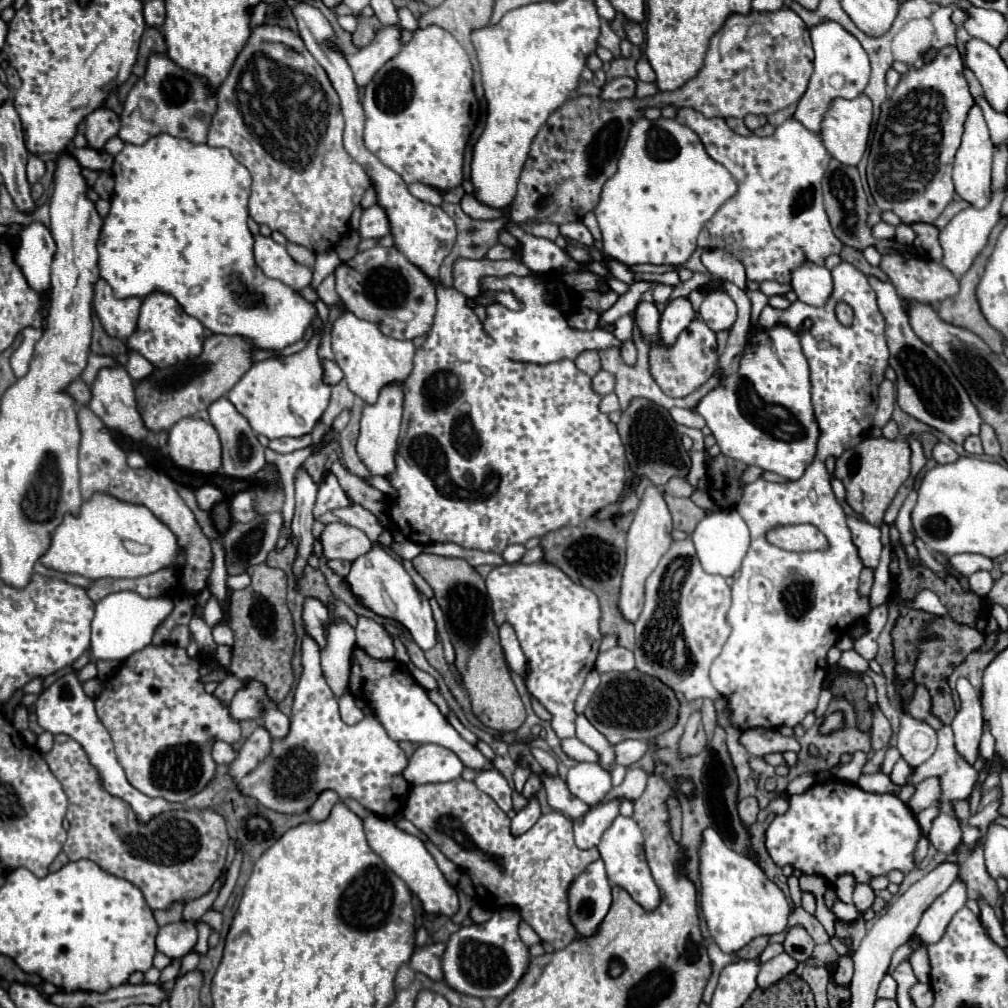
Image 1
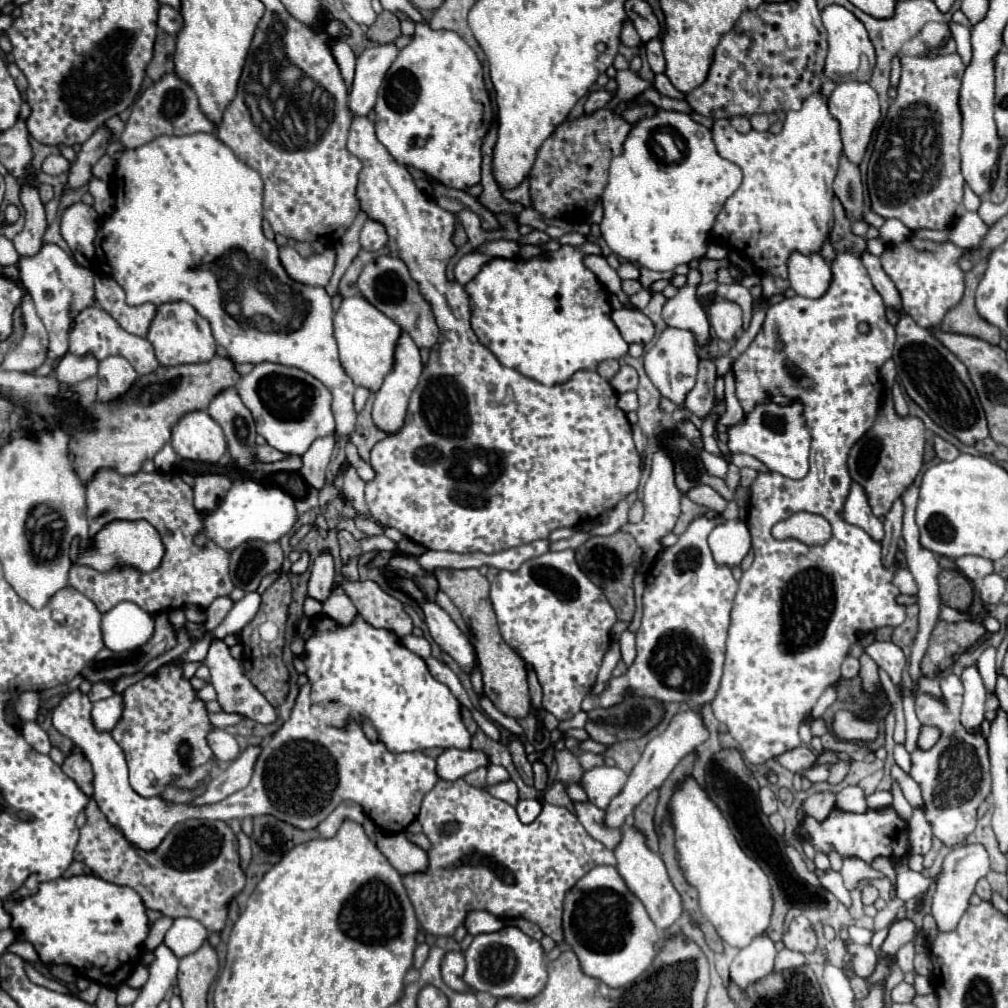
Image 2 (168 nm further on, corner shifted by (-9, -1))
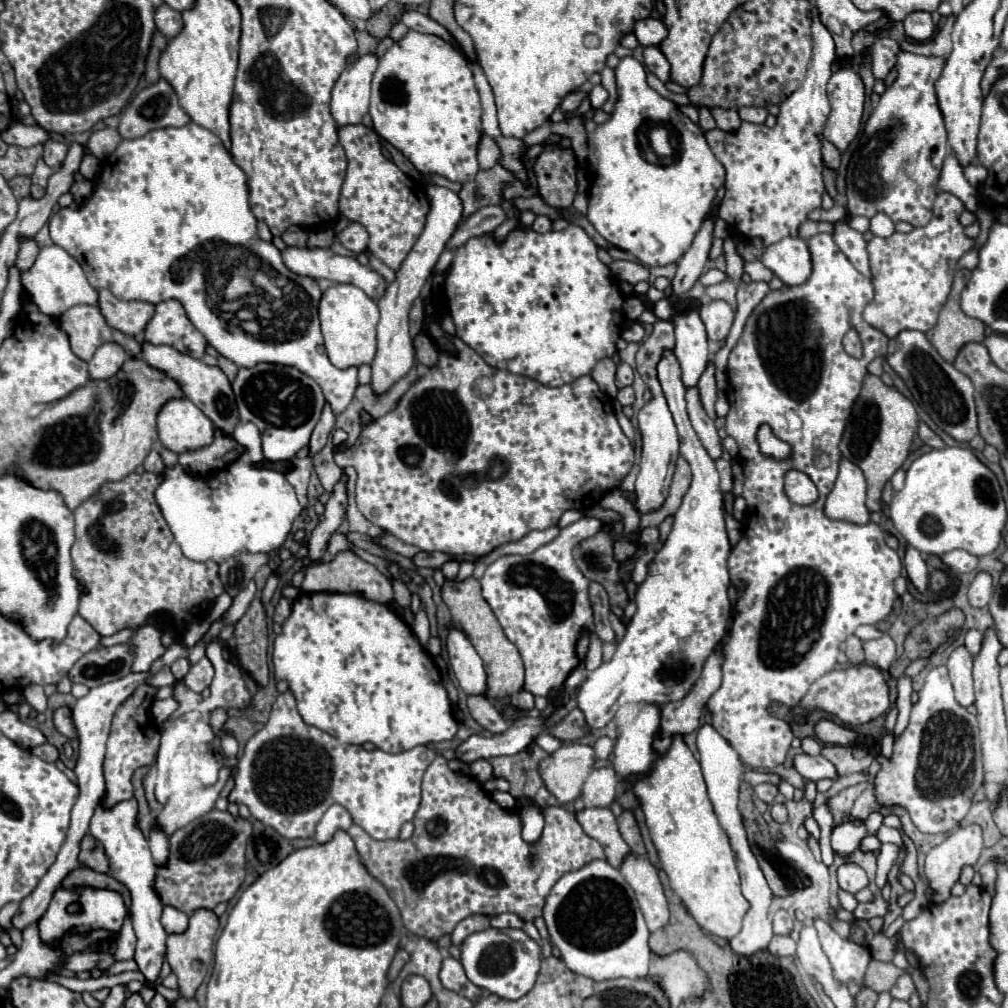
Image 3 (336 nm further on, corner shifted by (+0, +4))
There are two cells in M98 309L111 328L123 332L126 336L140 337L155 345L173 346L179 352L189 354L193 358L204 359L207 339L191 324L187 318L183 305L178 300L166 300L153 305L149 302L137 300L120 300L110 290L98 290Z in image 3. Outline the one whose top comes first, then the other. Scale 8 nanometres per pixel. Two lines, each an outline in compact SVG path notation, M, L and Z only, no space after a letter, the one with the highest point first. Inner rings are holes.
M98 290L98 309L111 328L126 336L140 337L155 312L155 305L137 300L120 300L110 290Z
M166 300L155 305L154 315L147 323L141 340L155 345L173 346L193 358L204 359L207 339L191 324L178 300Z

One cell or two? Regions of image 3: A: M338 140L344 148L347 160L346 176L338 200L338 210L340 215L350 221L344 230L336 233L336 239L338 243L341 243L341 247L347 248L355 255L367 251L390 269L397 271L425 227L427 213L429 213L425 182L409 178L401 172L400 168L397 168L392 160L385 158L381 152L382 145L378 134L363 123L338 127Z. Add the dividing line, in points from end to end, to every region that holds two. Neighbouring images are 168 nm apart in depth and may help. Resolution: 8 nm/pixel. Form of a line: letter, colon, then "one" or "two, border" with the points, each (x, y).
A: two, border (349, 221), (357, 221), (368, 233), (366, 250)

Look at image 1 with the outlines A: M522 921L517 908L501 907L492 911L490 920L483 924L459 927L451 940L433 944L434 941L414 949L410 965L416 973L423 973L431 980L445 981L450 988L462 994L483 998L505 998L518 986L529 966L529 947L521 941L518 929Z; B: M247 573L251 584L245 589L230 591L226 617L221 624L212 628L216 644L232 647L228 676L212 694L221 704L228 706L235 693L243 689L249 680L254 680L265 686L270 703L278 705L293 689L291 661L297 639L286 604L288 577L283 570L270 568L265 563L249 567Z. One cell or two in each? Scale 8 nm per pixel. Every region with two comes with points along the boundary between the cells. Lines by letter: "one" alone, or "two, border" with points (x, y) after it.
A: two, border (445, 941), (445, 949), (441, 956), (444, 980)
B: two, border (226, 616), (228, 627), (233, 635), (232, 646)

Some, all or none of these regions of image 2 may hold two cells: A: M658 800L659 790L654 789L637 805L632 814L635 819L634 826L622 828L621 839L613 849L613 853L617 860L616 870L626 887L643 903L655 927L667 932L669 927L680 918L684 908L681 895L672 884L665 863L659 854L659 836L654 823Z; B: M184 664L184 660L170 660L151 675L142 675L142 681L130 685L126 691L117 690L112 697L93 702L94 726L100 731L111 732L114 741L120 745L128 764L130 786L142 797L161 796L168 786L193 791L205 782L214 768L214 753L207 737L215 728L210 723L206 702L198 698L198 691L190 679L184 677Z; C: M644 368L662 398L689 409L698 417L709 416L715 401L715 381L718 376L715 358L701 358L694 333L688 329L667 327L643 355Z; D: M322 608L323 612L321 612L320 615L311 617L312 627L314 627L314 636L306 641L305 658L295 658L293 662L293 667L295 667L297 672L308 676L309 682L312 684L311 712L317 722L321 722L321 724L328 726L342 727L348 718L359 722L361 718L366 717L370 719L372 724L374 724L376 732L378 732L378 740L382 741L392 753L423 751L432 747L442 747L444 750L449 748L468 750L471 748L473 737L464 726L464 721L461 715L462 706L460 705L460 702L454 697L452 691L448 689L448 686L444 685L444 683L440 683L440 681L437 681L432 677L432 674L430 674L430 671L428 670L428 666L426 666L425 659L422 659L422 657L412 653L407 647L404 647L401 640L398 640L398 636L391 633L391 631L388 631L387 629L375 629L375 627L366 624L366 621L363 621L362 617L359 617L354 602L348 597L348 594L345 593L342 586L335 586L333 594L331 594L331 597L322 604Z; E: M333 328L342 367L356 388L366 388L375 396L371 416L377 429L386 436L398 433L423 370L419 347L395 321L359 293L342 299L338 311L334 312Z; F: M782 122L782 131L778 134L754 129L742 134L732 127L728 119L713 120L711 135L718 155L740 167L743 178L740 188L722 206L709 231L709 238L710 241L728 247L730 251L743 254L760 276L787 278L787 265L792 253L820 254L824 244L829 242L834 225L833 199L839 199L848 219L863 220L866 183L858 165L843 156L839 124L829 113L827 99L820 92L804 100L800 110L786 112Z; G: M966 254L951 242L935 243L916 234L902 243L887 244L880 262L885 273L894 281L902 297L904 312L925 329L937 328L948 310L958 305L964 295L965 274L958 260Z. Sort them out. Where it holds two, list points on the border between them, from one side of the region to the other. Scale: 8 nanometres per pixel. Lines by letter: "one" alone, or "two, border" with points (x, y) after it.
A: two, border (633, 826), (645, 836), (647, 845), (652, 850), (658, 852)
B: two, border (121, 691), (121, 710), (111, 732)
C: two, border (701, 358), (698, 361), (693, 386), (685, 395), (683, 406)
D: two, border (322, 614), (325, 614), (340, 626), (346, 626), (358, 617)
E: two, border (403, 332), (398, 337), (396, 343), (393, 367), (383, 379), (379, 389), (373, 394)
F: two, border (842, 156), (839, 158), (837, 172), (832, 182), (832, 192), (835, 197)
G: one

